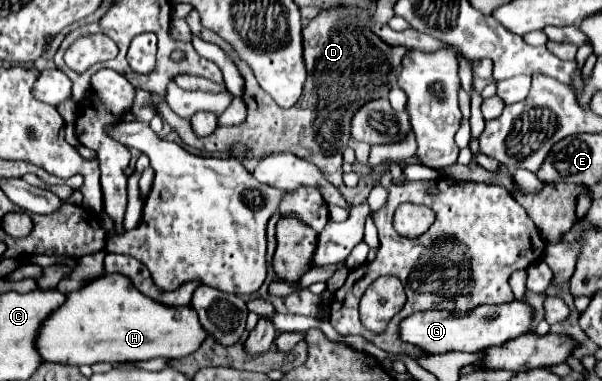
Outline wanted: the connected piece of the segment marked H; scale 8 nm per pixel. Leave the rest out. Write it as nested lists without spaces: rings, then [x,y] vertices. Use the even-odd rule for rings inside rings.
[[[105,275],[67,293],[65,303],[41,323],[35,345],[47,363],[93,365],[107,361],[113,365],[153,357],[179,359],[193,353],[203,339],[205,331],[189,305],[161,305],[139,293],[125,275]]]

